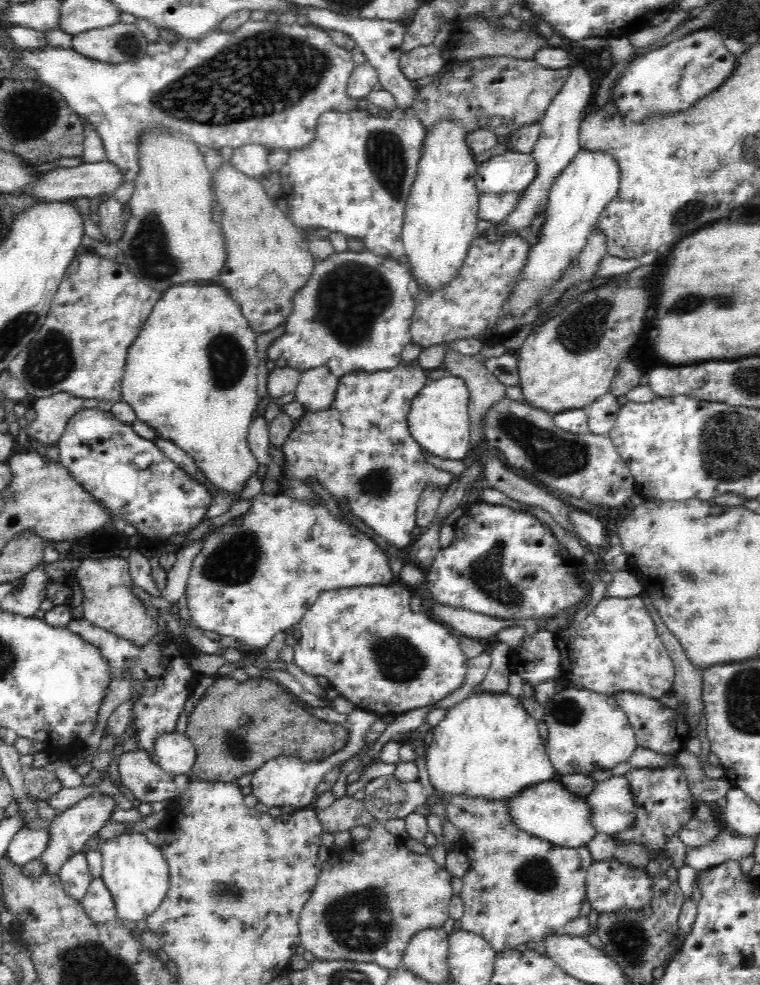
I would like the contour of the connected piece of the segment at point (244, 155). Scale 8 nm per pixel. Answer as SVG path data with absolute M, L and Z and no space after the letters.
M247 144L233 149L230 163L246 176L260 178L269 169L268 156L271 152L264 145Z

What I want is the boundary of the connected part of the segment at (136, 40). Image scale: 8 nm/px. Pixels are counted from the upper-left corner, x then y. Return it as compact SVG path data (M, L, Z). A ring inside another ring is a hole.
M118 21L104 28L73 35L71 46L74 51L92 60L120 64L145 57L149 40L135 23Z

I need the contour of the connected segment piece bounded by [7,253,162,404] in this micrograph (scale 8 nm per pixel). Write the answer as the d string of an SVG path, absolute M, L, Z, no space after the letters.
M84 253L70 262L62 283L51 301L50 311L38 335L8 365L7 371L22 382L35 399L60 392L79 399L96 398L116 403L121 401L121 382L127 352L142 331L142 325L152 313L162 293L153 290L130 272L128 265L106 259L97 253Z

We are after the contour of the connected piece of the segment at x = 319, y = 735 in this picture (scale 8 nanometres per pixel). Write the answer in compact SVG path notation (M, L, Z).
M230 676L215 677L213 684L197 701L187 718L185 731L196 752L195 764L188 775L204 781L235 783L245 774L256 772L265 763L279 757L290 757L302 763L318 763L338 752L346 738L344 728L337 730L327 721L312 716L308 708L296 704L296 698L292 698L290 692L284 692L282 686L272 679L248 677L240 683Z

